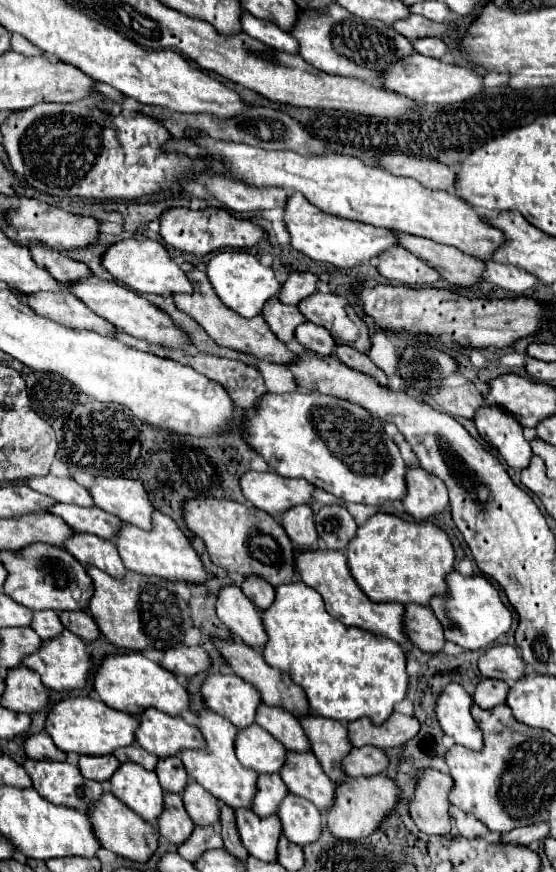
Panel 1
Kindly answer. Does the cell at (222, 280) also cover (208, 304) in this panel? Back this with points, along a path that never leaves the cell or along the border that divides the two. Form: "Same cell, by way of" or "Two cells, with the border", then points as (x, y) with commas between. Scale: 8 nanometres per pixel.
Two cells, with the border (206, 272), (217, 298), (220, 298), (225, 306), (233, 309), (238, 315), (246, 319), (253, 319), (261, 315)

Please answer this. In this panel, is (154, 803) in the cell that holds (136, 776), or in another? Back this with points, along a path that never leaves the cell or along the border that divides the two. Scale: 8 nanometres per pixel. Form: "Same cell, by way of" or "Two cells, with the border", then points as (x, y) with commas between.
Same cell, by way of (141, 787)

